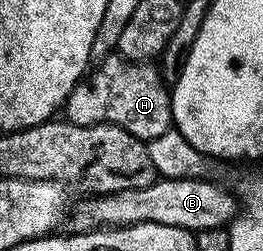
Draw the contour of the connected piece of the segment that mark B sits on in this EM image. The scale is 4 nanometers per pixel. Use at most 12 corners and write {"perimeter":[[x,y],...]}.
{"perimeter":[[209,178],[155,179],[71,210],[69,230],[159,223],[201,233],[240,203]]}

